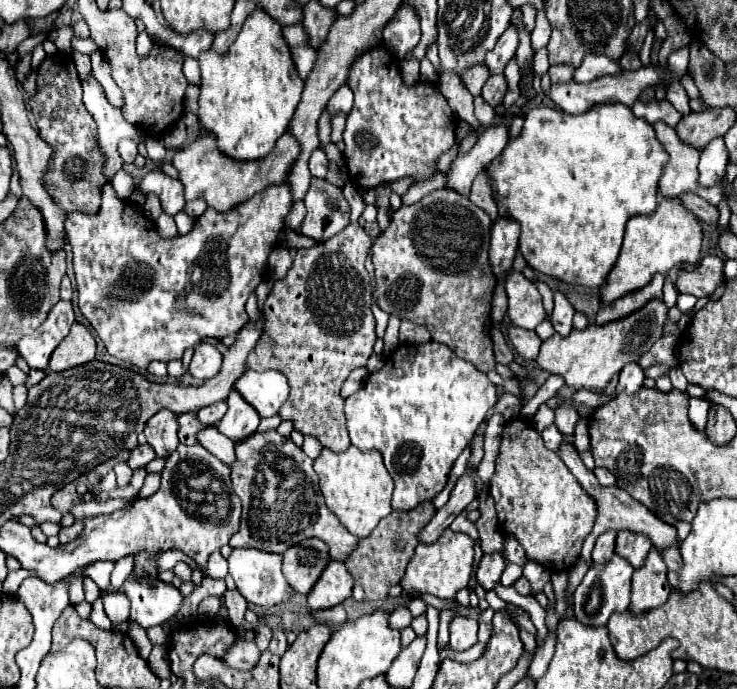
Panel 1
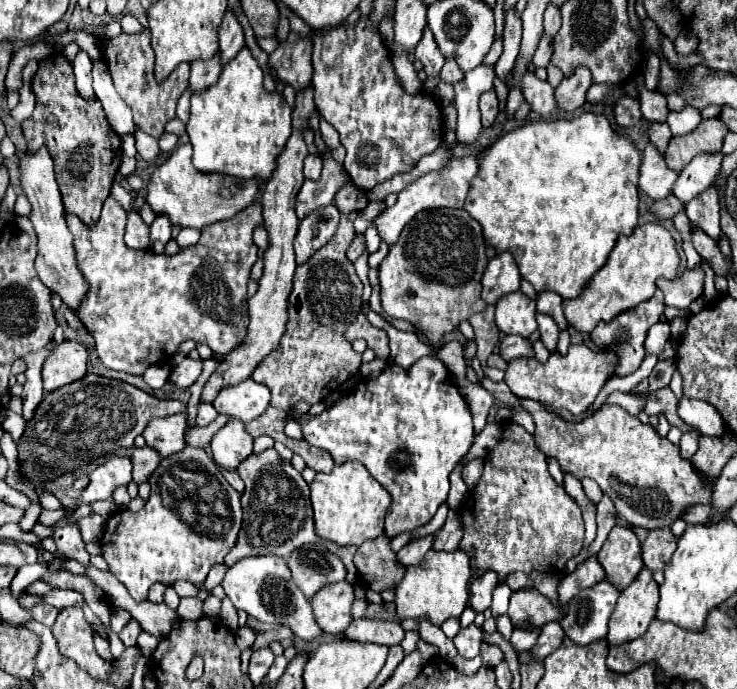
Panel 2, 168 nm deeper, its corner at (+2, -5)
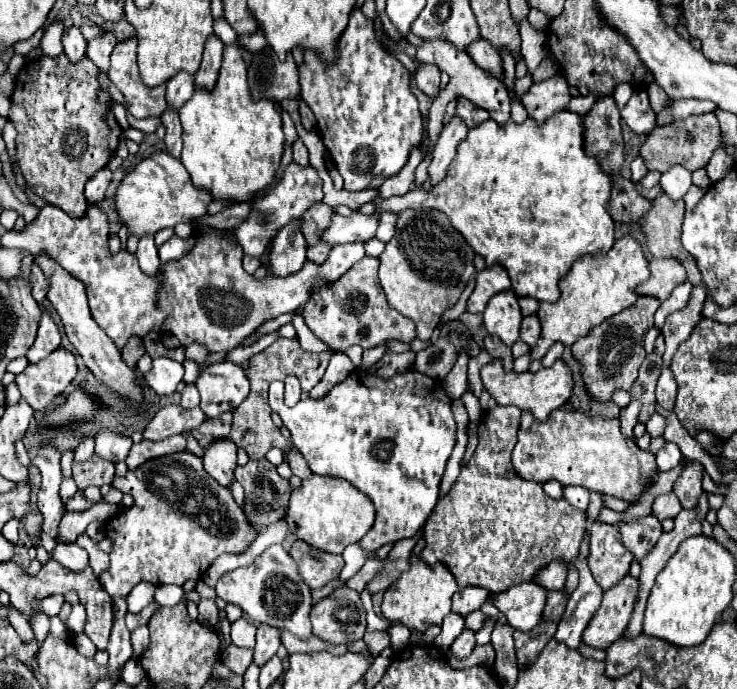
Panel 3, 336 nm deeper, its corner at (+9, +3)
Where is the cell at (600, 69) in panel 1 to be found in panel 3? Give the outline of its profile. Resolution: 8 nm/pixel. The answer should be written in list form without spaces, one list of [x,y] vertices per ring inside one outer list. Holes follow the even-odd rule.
[[[552,76],[544,82],[532,84],[530,90],[522,96],[522,104],[528,110],[528,116],[536,122],[546,120],[548,116],[562,112],[570,102],[570,86],[564,76]]]

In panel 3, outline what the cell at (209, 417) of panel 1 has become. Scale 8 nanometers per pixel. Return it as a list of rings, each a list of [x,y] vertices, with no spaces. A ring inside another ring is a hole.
[[[188,384],[186,388],[184,388],[184,392],[182,392],[182,402],[180,402],[184,408],[196,408],[196,406],[200,406],[200,394],[198,394],[198,390],[196,390],[196,386],[194,384]]]

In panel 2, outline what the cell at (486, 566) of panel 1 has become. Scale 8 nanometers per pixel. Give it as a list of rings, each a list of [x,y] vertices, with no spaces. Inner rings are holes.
[[[515,422],[503,424],[501,442],[487,452],[485,470],[471,490],[471,506],[463,510],[461,518],[465,534],[459,542],[459,550],[475,560],[473,574],[477,580],[469,588],[469,608],[477,614],[491,606],[497,576],[499,584],[503,584],[511,572],[561,572],[567,560],[577,556],[583,548],[585,526],[579,506],[567,496],[565,488],[555,484],[549,476],[547,462],[537,450],[533,436]]]

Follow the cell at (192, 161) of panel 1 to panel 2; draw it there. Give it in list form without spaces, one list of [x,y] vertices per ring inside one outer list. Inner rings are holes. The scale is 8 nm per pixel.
[[[181,144],[155,172],[151,174],[151,180],[147,184],[145,204],[155,214],[165,214],[173,226],[181,228],[203,228],[209,224],[215,224],[219,220],[233,218],[237,212],[253,204],[255,194],[259,192],[259,182],[239,182],[231,176],[223,174],[203,174],[197,172],[191,164],[191,144]]]

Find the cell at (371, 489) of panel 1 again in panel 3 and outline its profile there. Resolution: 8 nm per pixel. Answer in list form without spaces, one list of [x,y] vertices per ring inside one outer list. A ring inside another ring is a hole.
[[[314,474],[292,492],[292,502],[288,506],[288,528],[296,538],[318,546],[318,550],[330,554],[342,554],[348,544],[358,542],[370,528],[376,516],[372,500],[360,492],[352,482],[336,476]]]

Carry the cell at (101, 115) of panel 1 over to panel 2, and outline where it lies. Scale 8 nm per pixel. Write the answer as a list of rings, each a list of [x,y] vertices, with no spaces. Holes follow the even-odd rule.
[[[79,52],[73,60],[73,68],[75,68],[75,80],[77,80],[77,90],[81,94],[81,98],[85,100],[93,100],[95,92],[93,92],[93,78],[91,78],[91,60],[85,52]]]

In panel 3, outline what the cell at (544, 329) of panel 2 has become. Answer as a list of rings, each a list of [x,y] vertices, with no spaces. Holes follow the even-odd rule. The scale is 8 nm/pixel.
[[[530,314],[522,320],[522,332],[520,332],[520,338],[528,344],[528,346],[536,346],[538,338],[540,338],[540,320],[536,314]]]

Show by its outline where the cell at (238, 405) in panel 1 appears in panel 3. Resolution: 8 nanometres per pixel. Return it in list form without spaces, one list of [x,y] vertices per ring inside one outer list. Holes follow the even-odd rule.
[[[216,440],[212,446],[206,446],[204,468],[212,474],[222,486],[228,486],[234,480],[238,446],[232,440]]]

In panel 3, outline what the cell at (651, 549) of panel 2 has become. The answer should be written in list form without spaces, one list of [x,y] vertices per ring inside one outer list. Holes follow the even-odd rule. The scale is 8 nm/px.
[[[656,516],[620,522],[618,528],[622,534],[622,544],[636,556],[636,560],[642,560],[644,556],[648,556],[650,550],[656,546],[658,538],[664,534],[662,524]]]

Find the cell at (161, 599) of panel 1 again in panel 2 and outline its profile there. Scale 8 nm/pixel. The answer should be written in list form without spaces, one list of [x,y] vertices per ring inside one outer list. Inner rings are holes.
[[[131,620],[131,622],[123,628],[123,632],[119,634],[119,638],[121,638],[121,642],[125,644],[125,648],[137,644],[137,636],[139,636],[139,632],[141,632],[141,626],[139,626],[137,620]]]

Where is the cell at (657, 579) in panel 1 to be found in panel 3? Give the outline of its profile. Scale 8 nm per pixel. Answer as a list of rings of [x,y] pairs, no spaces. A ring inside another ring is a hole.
[[[628,574],[614,588],[604,592],[600,610],[594,614],[588,630],[584,632],[584,642],[588,646],[606,650],[612,642],[622,638],[630,624],[634,604],[638,600],[638,590],[638,578]]]

